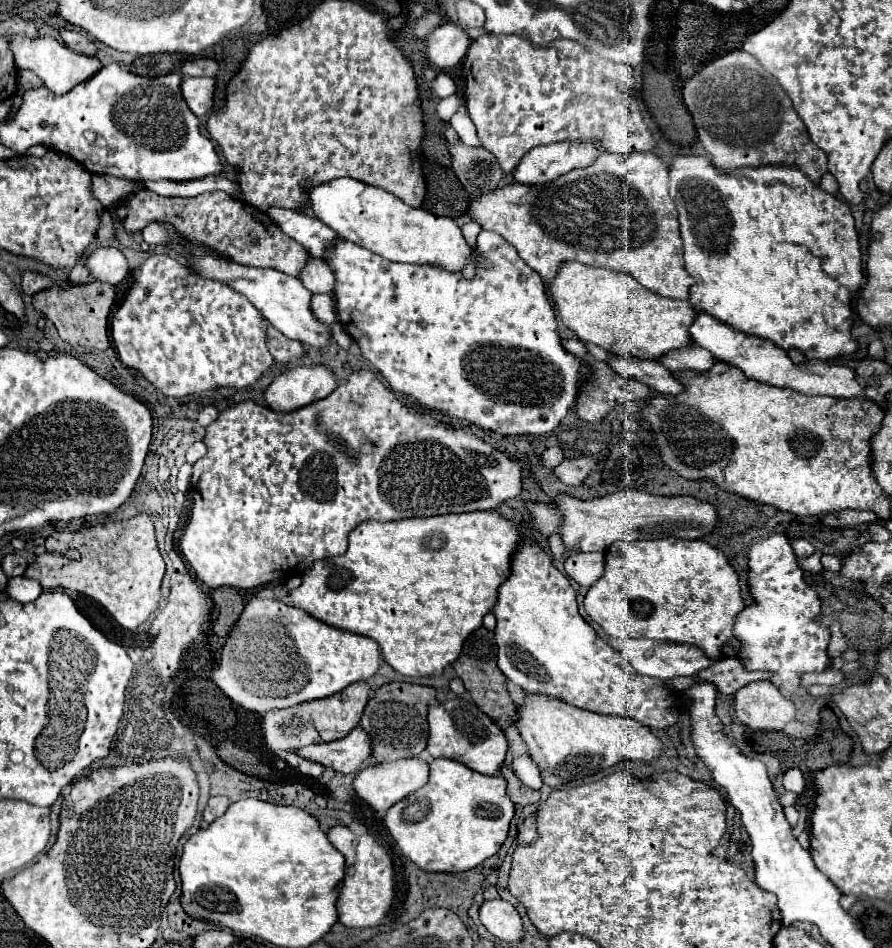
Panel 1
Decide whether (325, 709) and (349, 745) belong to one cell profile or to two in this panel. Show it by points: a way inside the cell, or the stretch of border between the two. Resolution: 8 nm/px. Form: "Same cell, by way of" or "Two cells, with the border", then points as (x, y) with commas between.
Two cells, with the border (291, 752), (293, 749), (339, 740), (347, 736), (359, 725)

